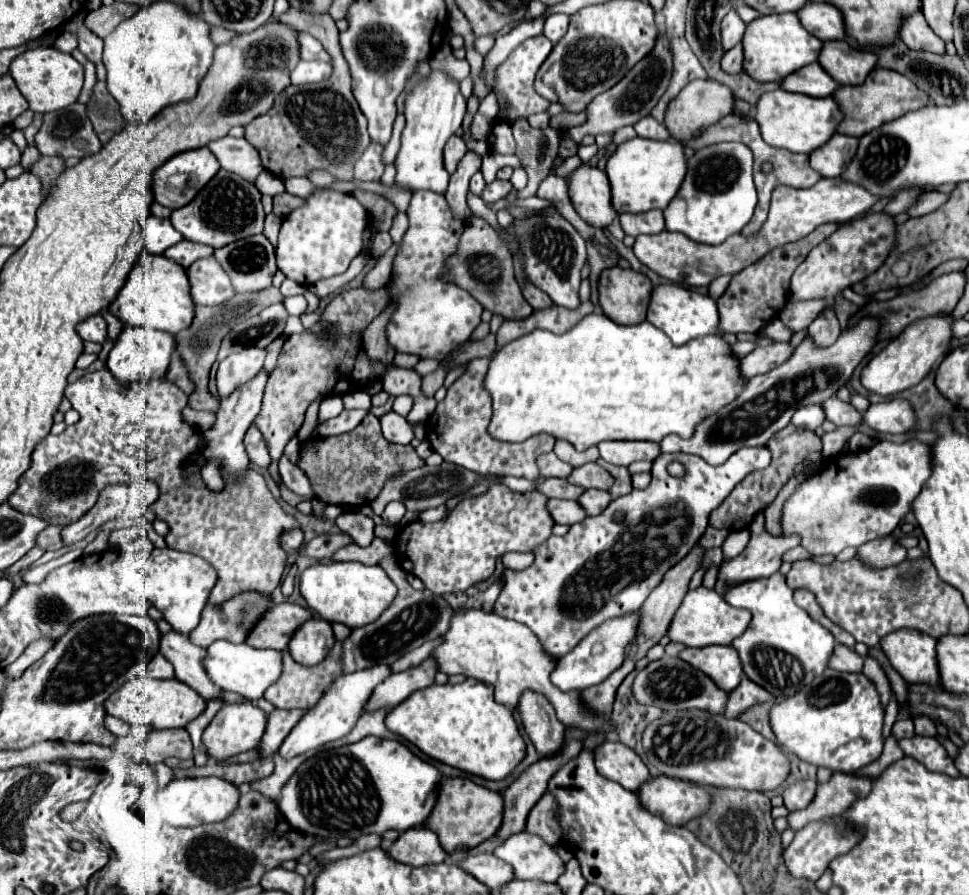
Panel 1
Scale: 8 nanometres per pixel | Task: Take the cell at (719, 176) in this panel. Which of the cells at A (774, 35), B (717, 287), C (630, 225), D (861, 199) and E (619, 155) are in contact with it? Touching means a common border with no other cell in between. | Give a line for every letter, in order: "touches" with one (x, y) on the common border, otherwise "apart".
A: apart
B: apart
C: touches (664, 219)
D: touches (700, 242)
E: touches (679, 186)

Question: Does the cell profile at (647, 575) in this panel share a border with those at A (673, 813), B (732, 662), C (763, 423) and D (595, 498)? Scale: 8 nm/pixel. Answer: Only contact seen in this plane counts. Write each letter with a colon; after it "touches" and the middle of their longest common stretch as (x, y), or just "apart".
A: apart
B: apart
C: touches (710, 463)
D: touches (602, 511)

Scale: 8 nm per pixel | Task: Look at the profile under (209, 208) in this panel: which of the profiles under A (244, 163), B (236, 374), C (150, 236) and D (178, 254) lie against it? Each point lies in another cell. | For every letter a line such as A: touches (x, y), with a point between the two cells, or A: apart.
A: touches (238, 175)
B: apart
C: touches (175, 228)
D: touches (199, 242)

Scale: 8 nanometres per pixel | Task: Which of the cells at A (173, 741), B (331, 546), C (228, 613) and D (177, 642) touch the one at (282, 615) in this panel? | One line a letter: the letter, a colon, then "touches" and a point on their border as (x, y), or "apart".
A: apart
B: apart
C: touches (258, 621)
D: apart

